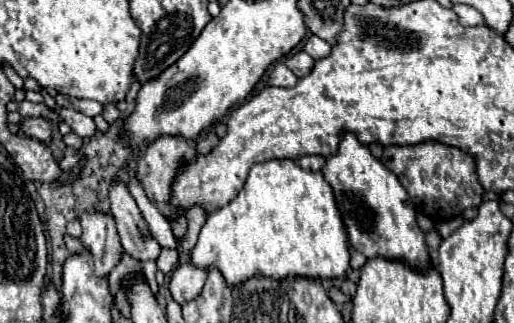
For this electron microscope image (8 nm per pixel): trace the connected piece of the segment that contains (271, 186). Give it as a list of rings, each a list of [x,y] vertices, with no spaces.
[[[270,159],[252,165],[240,193],[228,205],[208,213],[190,263],[218,269],[228,285],[252,277],[342,279],[350,269],[350,253],[340,211],[322,173],[304,171],[292,159]]]

